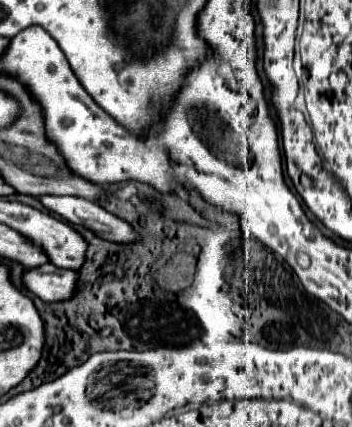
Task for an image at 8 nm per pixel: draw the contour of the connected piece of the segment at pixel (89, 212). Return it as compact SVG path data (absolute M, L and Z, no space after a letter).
M42 196L38 200L48 210L60 214L66 222L74 226L84 226L96 232L104 240L120 242L120 244L138 242L138 234L134 232L134 228L128 222L104 210L100 204L82 200L78 196Z

